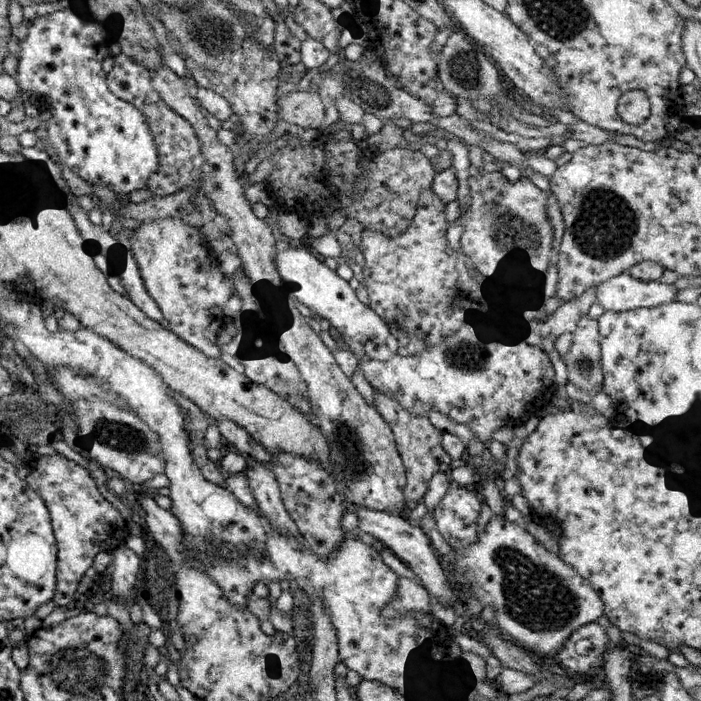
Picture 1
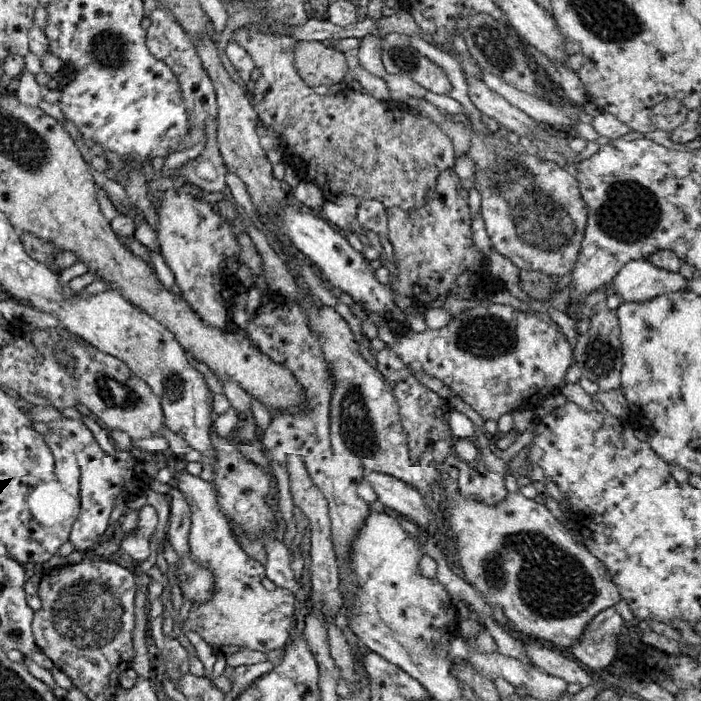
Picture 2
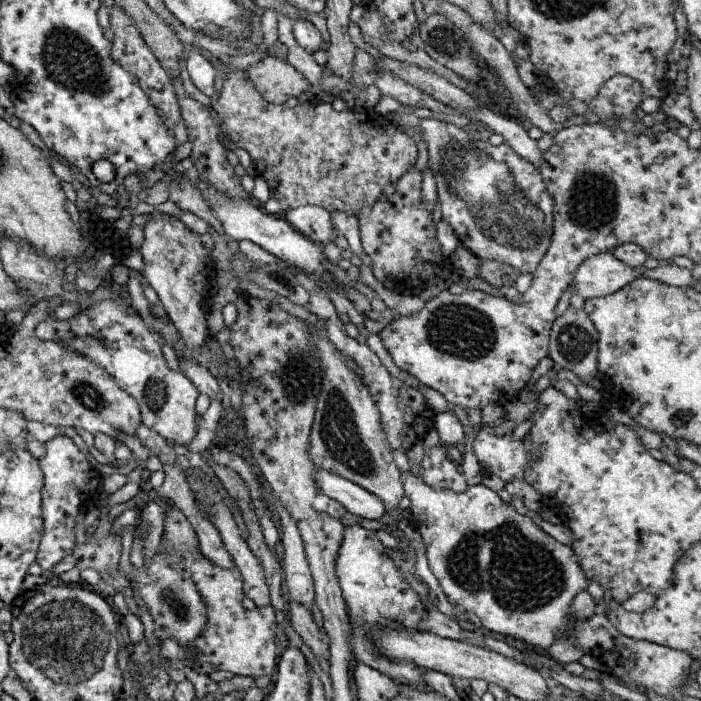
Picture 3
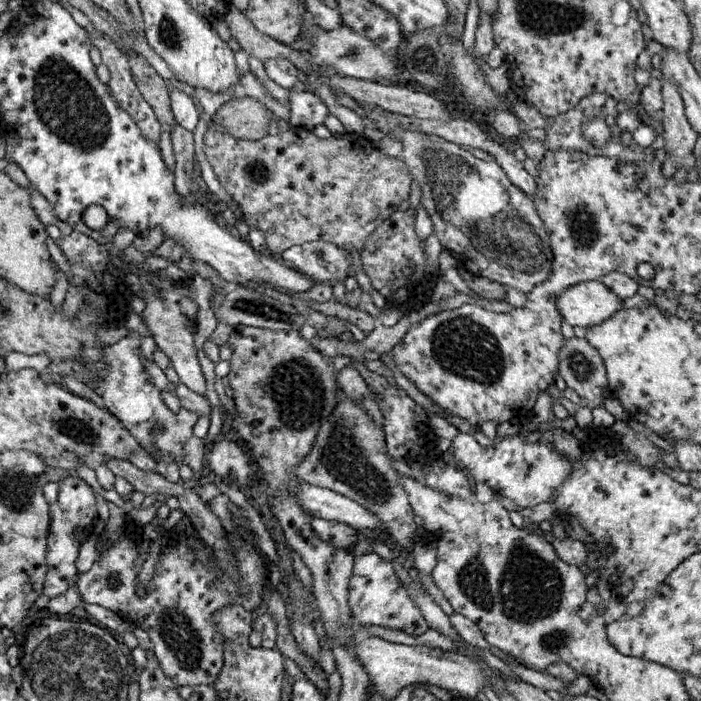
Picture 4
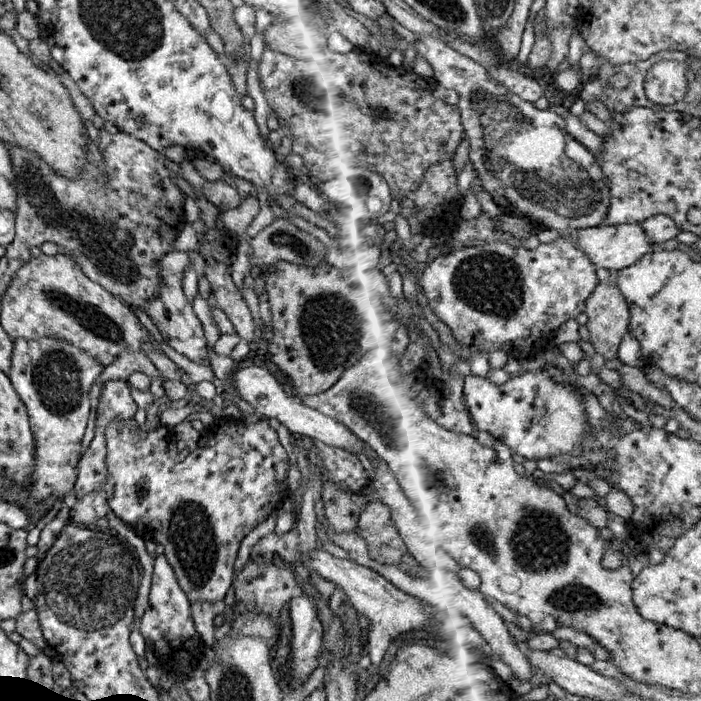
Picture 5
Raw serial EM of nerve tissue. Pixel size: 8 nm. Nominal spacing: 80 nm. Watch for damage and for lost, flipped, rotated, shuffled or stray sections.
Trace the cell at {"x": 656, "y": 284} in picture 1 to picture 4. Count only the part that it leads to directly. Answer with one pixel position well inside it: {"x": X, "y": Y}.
{"x": 580, "y": 308}

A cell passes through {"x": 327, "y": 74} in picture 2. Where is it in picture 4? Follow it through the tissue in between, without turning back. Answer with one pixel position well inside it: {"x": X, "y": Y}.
{"x": 245, "y": 117}

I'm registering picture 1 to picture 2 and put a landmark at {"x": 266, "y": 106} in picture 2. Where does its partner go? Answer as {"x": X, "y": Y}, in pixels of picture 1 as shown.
{"x": 241, "y": 148}

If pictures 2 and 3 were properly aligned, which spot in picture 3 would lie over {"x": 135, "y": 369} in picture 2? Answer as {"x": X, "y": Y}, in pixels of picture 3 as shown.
{"x": 117, "y": 378}

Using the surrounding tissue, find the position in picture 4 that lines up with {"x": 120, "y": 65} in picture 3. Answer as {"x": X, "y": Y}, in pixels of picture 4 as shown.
{"x": 111, "y": 104}

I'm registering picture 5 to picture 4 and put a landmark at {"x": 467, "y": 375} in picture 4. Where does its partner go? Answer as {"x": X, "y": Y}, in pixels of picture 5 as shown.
{"x": 487, "y": 309}

